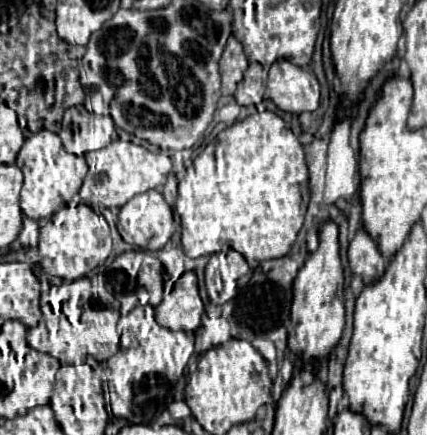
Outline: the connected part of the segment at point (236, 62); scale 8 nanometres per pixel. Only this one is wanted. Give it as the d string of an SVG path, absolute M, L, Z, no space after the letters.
M231 35L225 51L219 61L219 71L221 71L221 93L223 95L233 95L237 83L243 79L243 74L248 68L249 61L244 54L241 43Z

